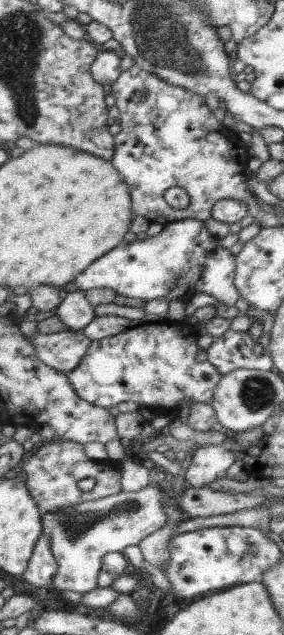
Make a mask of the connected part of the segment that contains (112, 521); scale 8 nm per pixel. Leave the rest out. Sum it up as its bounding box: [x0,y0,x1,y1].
[42,483,171,595]

